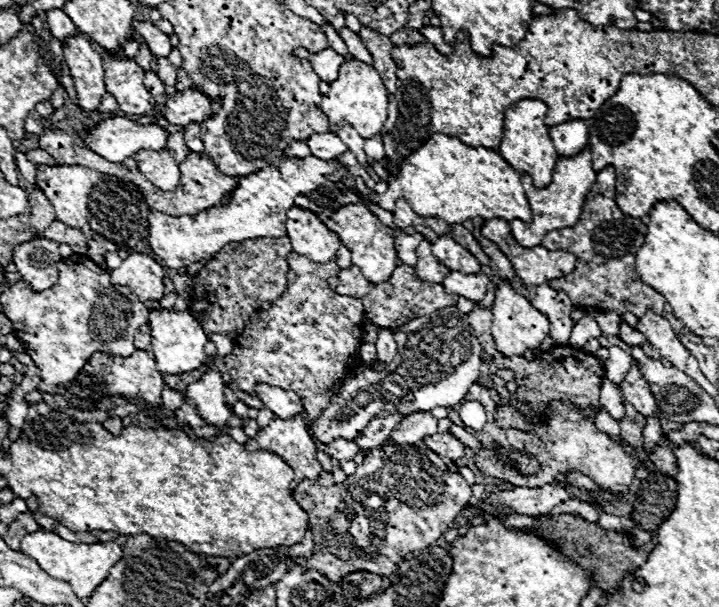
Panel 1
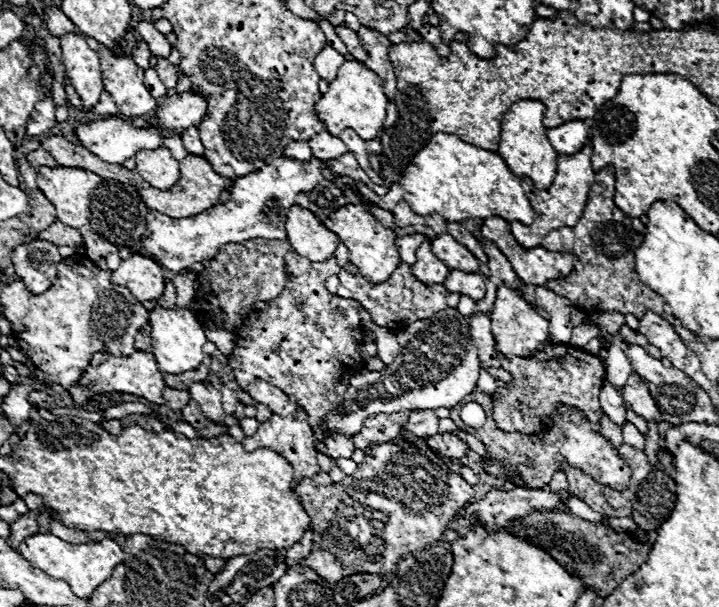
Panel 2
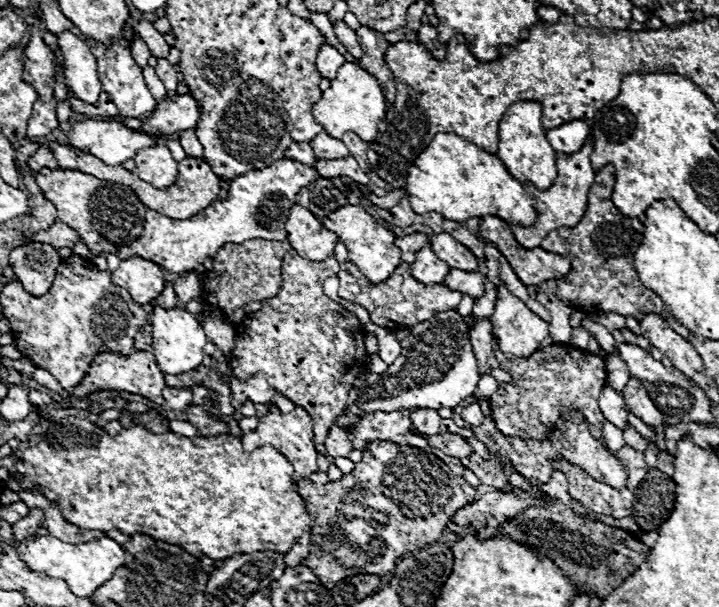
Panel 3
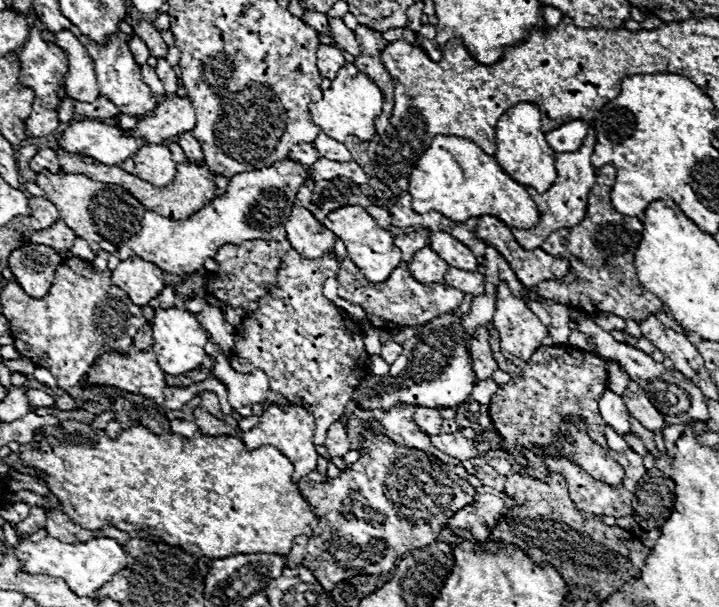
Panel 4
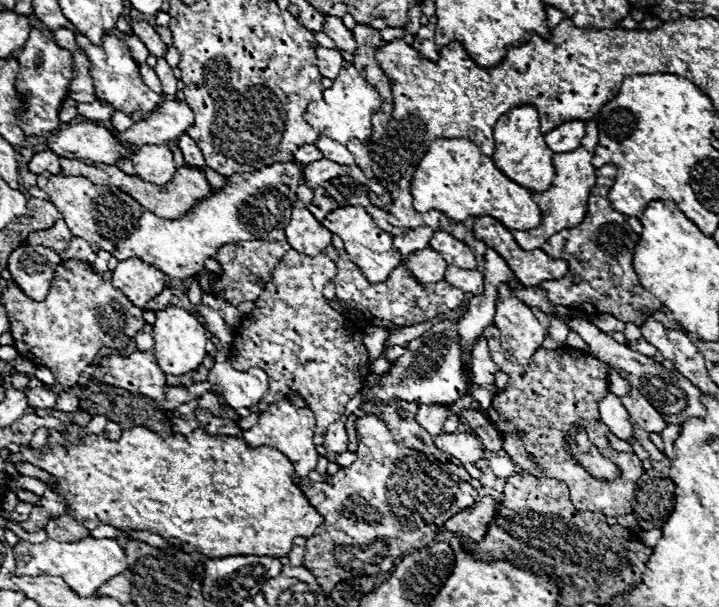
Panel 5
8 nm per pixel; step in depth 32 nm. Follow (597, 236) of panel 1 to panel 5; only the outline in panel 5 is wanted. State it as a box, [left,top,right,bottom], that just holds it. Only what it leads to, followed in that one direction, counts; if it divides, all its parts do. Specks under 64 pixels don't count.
[538,164,662,326]

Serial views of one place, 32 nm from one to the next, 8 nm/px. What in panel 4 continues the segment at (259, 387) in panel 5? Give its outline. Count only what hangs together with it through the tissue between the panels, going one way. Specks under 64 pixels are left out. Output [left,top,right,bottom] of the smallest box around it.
[212,352,270,410]

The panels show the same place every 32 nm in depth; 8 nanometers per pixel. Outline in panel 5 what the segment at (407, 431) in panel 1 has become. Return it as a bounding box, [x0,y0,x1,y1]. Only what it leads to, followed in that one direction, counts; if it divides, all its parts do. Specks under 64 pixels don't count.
[414,406,448,436]

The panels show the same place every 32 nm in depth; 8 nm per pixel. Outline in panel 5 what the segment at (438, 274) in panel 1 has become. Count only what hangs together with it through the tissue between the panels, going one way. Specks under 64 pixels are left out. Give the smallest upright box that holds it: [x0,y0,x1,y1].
[404,248,448,284]

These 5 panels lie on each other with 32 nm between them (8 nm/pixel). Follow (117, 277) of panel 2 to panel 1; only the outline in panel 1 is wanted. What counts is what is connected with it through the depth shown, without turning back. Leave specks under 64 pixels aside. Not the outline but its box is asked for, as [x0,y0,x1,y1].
[110,252,164,302]

